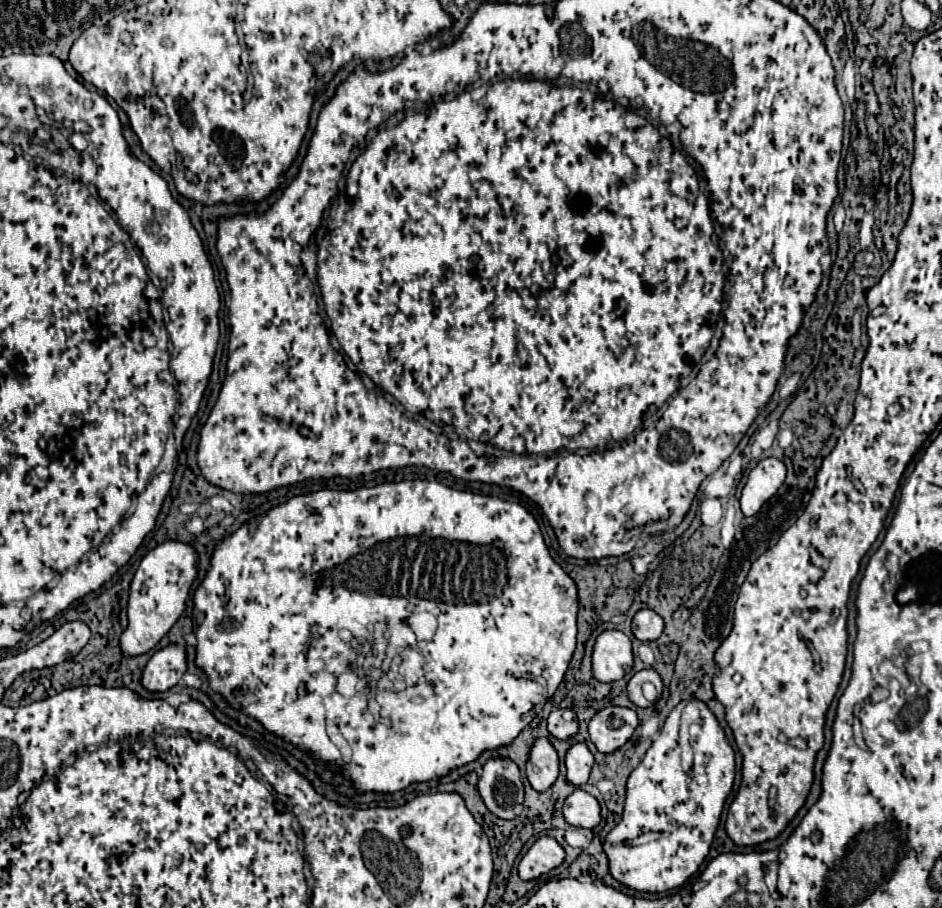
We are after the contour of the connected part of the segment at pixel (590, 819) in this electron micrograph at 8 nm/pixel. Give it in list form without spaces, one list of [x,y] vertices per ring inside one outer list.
[[[575,789],[563,803],[563,817],[569,825],[593,829],[601,821],[601,807],[593,795]]]

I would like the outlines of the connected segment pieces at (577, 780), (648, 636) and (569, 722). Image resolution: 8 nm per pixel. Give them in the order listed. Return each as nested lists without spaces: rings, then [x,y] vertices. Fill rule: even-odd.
[[[575,743],[565,753],[565,775],[573,785],[583,785],[589,779],[593,755],[585,743]]]
[[[641,609],[633,617],[631,631],[639,641],[653,641],[663,633],[663,619],[651,609]]]
[[[553,709],[547,719],[547,729],[557,739],[569,739],[577,733],[577,719],[571,709]]]

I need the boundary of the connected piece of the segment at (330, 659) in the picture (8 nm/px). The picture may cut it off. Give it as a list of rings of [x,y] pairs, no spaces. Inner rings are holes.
[[[419,479],[401,481],[401,483],[383,483],[383,485],[375,485],[375,487],[361,487],[355,491],[323,489],[313,495],[293,497],[291,501],[273,507],[269,513],[247,521],[233,535],[229,535],[227,539],[223,539],[217,545],[213,559],[211,559],[211,569],[209,569],[207,577],[203,579],[203,583],[199,585],[199,589],[195,591],[193,601],[195,601],[193,623],[195,623],[195,637],[197,637],[195,663],[197,663],[197,667],[201,667],[207,673],[211,689],[221,691],[225,699],[231,699],[231,693],[235,689],[249,689],[257,697],[257,701],[247,705],[245,713],[255,717],[259,723],[263,723],[263,727],[269,729],[271,733],[281,735],[285,741],[291,741],[293,745],[297,745],[305,751],[311,751],[315,759],[339,763],[340,752],[345,766],[339,767],[344,768],[344,776],[350,779],[353,786],[357,787],[361,793],[365,793],[365,791],[395,793],[399,789],[405,789],[411,783],[447,775],[451,769],[475,761],[485,749],[497,749],[501,745],[509,745],[531,723],[531,719],[541,711],[541,697],[551,699],[555,689],[563,681],[563,675],[565,675],[569,661],[573,657],[573,651],[575,651],[577,609],[579,609],[577,587],[575,587],[573,579],[551,559],[549,549],[543,541],[541,529],[531,513],[527,513],[521,505],[503,501],[499,497],[483,497],[483,495],[445,487],[437,481],[419,481]],[[409,609],[429,609],[429,613],[433,613],[437,617],[437,634],[431,641],[417,641],[415,639],[411,627],[405,623]],[[375,619],[381,619],[381,623],[387,625],[387,631],[385,631],[385,637],[389,641],[387,647],[399,647],[399,675],[405,683],[403,697],[407,697],[407,703],[415,703],[415,705],[399,707],[399,701],[395,701],[395,703],[383,701],[381,715],[391,721],[389,727],[387,725],[367,725],[367,719],[363,719],[363,711],[357,707],[351,707],[351,699],[347,701],[345,697],[341,697],[335,691],[337,673],[345,671],[343,665],[349,657],[349,653],[345,653],[345,651],[349,651],[349,645],[345,645],[337,637],[337,641],[333,639],[327,643],[329,649],[321,651],[321,645],[325,645],[325,637],[329,637],[329,633],[337,633],[337,627],[357,625],[357,627],[349,627],[349,629],[371,631],[371,625],[375,623]],[[315,689],[319,689],[321,699],[313,697],[313,693],[317,693]]]

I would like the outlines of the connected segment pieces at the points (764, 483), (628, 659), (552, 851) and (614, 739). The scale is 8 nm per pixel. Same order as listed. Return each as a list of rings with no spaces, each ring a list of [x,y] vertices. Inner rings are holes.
[[[763,459],[749,471],[747,483],[741,491],[741,511],[745,515],[755,515],[763,503],[777,493],[785,481],[785,465],[775,459]]]
[[[617,629],[599,633],[593,645],[591,665],[597,681],[611,683],[623,679],[633,669],[631,639]]]
[[[543,835],[529,847],[529,851],[519,861],[519,865],[517,865],[519,877],[523,881],[537,879],[539,875],[549,873],[553,867],[561,865],[563,859],[565,859],[563,847],[553,837]]]
[[[603,707],[589,721],[589,735],[601,753],[617,751],[639,725],[635,711],[629,707]]]

